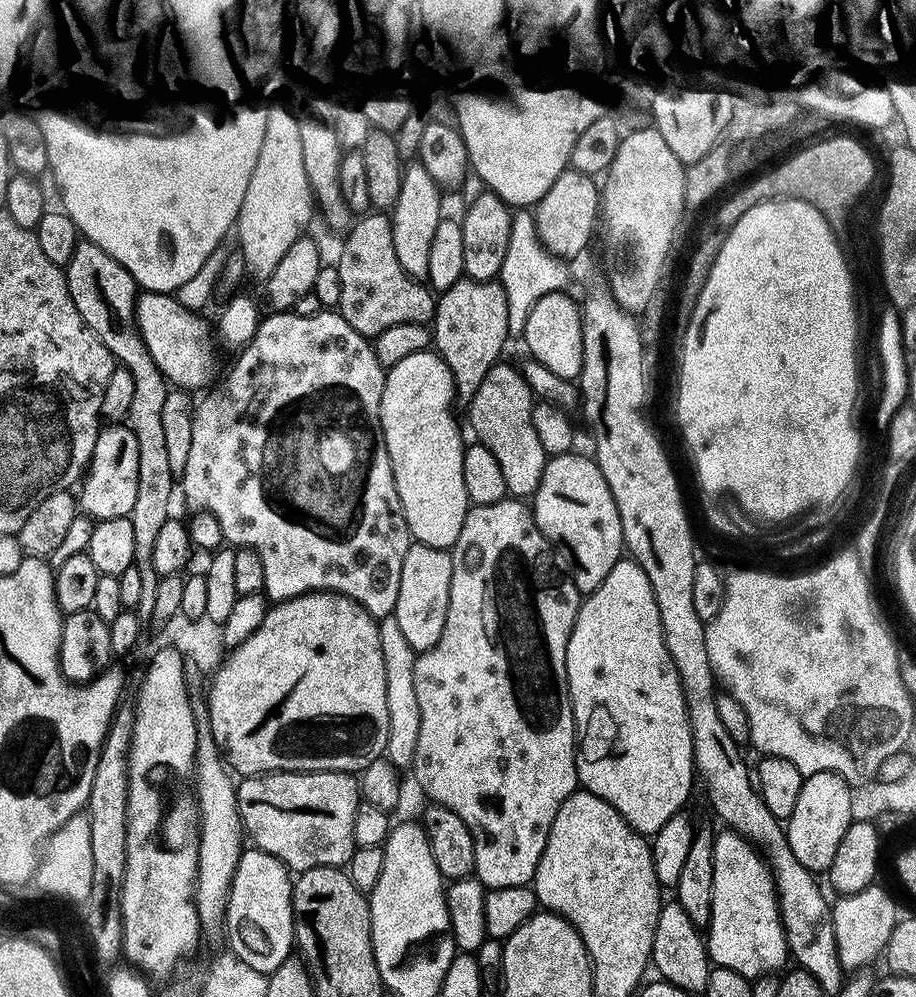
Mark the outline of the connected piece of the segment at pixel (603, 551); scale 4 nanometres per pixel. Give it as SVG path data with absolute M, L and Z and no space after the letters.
M569 454L553 456L544 467L542 482L536 495L531 497L530 507L538 530L557 549L568 551L576 565L570 568L574 586L581 594L598 590L610 574L610 570L625 551L622 522L618 518L618 506L606 478L595 459Z

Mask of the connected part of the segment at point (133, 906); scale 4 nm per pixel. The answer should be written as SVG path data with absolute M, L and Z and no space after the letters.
M161 646L152 656L148 668L143 669L143 676L136 688L136 700L134 699L134 726L132 741L129 744L128 756L128 818L126 826L126 866L125 877L122 880L121 888L121 920L124 931L123 959L131 967L139 970L145 977L153 981L164 980L167 976L172 976L176 972L176 967L191 954L196 948L196 943L200 940L202 925L200 915L196 912L196 866L198 864L198 854L200 853L200 806L196 802L194 791L194 777L196 774L196 746L198 725L196 726L196 712L192 709L192 700L188 697L190 685L187 682L183 664L185 656L176 648L171 646Z

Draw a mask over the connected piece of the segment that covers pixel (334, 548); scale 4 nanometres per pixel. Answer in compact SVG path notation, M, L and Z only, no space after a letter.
M315 310L309 316L299 316L299 311L272 312L256 325L247 344L239 349L236 361L228 372L221 388L213 387L204 401L195 405L190 437L190 454L186 461L182 483L184 500L189 509L209 512L218 518L222 534L229 545L252 548L262 558L264 595L269 601L279 602L301 596L307 592L336 592L339 596L358 602L371 616L383 618L395 613L398 602L398 582L402 578L402 561L406 559L408 545L413 543L408 523L398 498L394 470L380 425L380 403L384 389L385 369L380 367L375 347L369 337L358 334L336 310Z

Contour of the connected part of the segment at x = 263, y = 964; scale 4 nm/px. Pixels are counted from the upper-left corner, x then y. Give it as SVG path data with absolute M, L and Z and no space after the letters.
M252 846L240 853L228 892L224 931L229 951L244 965L260 974L271 975L293 953L293 902L291 871L280 859Z

